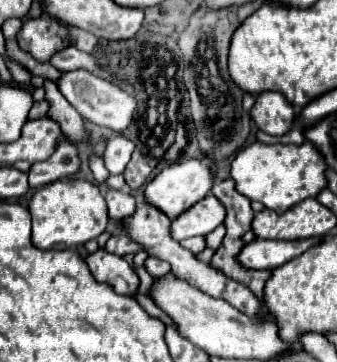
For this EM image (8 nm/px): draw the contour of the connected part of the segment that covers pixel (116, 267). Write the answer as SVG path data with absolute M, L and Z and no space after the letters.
M96 250L86 256L86 264L98 282L108 282L118 294L132 296L138 290L140 280L124 258L106 250Z

